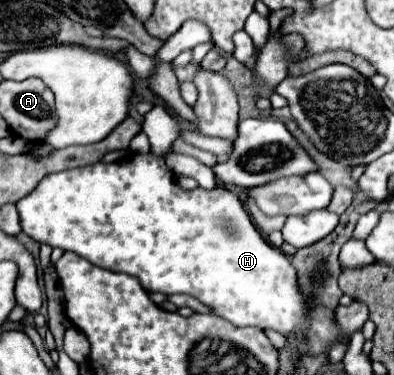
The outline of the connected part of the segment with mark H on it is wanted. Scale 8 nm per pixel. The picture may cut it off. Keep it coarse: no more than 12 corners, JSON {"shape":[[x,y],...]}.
{"shape":[[132,153],[46,175],[34,241],[240,327],[338,339],[228,189]]}

